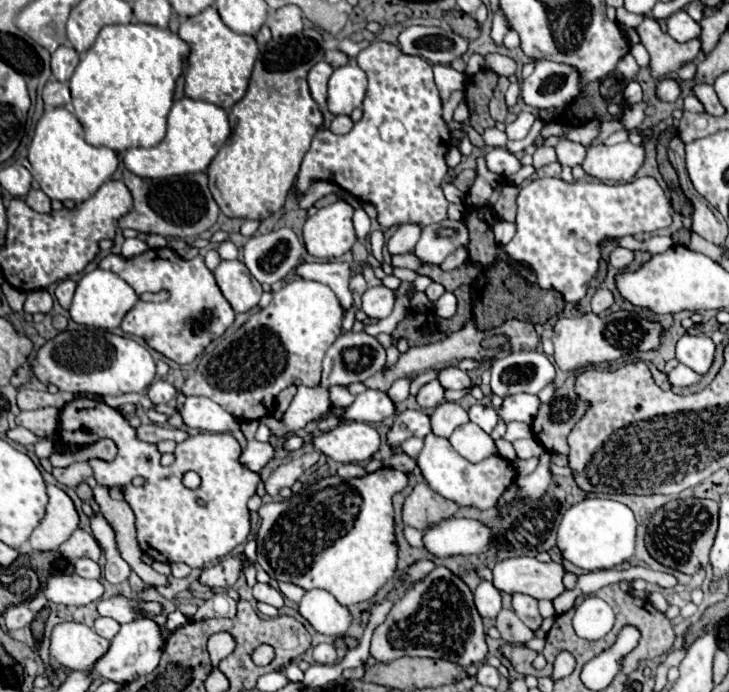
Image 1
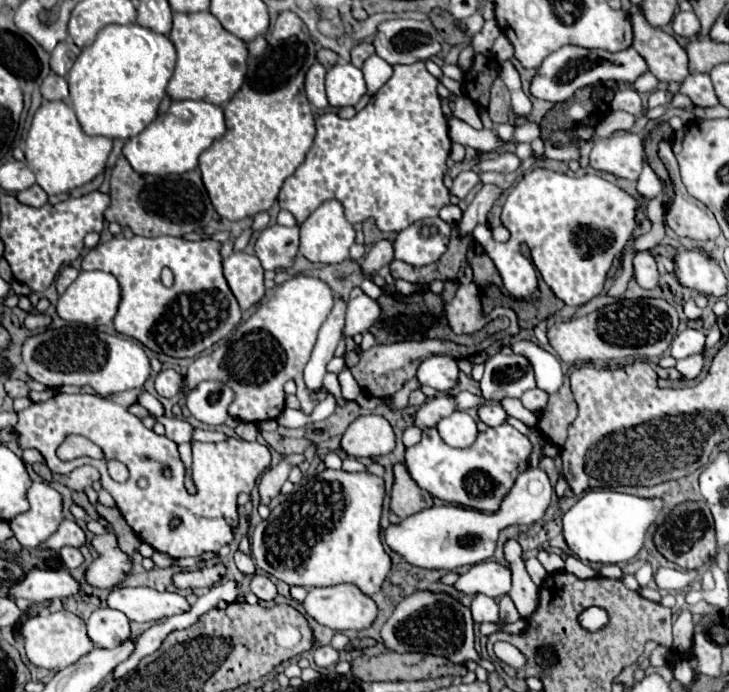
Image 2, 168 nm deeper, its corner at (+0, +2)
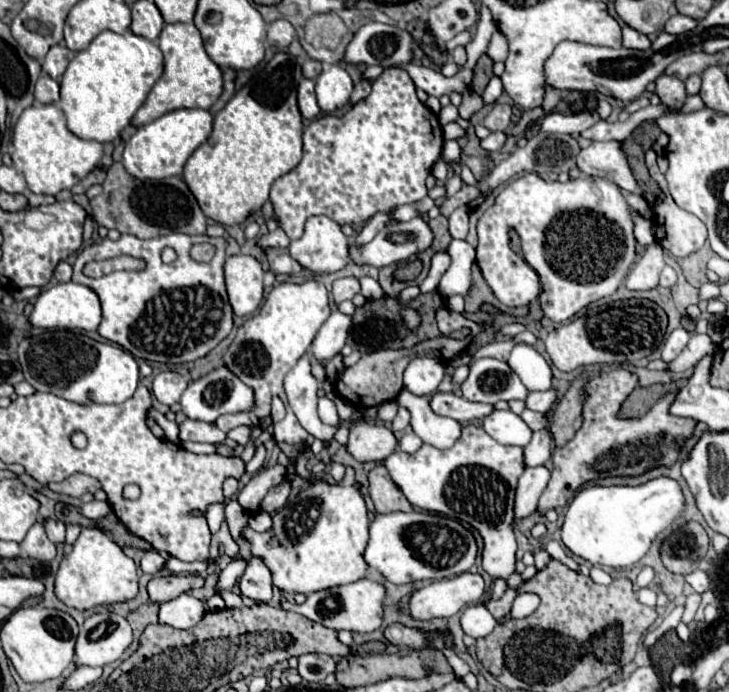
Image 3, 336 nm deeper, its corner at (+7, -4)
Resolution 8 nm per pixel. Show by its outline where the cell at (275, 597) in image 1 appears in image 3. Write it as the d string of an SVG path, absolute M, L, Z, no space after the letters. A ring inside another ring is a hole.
M253 557L245 569L245 573L239 579L241 595L253 599L253 601L271 601L271 573L265 567L265 563L259 557Z

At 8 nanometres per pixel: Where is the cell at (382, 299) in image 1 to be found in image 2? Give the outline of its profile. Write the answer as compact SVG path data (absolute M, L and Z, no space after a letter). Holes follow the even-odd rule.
M362 293L356 299L348 301L344 335L354 337L356 333L364 333L368 327L372 327L372 323L376 323L376 319L380 319L380 305L376 299Z

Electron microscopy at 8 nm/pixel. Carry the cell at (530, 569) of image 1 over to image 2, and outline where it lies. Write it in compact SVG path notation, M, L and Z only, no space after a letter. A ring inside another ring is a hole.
M484 561L472 565L456 581L456 589L468 595L484 593L488 597L502 597L512 587L512 571L496 561Z

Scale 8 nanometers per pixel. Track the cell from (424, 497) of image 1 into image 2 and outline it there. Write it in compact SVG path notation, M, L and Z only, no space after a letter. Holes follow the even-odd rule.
M402 463L394 465L394 477L396 479L394 479L394 487L392 487L390 509L400 519L406 519L408 515L416 515L434 505L432 495L428 495L428 491L424 491L416 485L416 481L408 475L408 469Z

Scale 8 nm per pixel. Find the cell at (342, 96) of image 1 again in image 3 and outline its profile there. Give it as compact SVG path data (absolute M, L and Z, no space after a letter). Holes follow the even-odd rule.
M329 65L315 81L317 103L325 113L343 109L349 103L353 81L341 65Z

